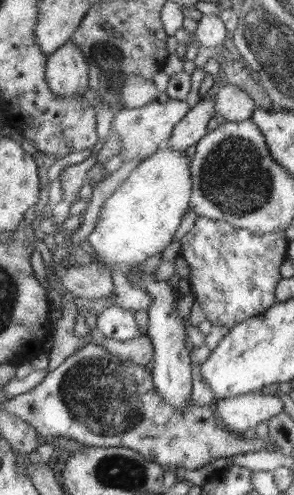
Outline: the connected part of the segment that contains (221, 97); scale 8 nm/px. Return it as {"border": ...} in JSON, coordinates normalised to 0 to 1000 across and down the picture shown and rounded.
{"border":[[[769,166],[728,194],[735,232],[755,232],[779,244],[833,244],[854,240],[871,218],[854,194],[827,180]]]}

